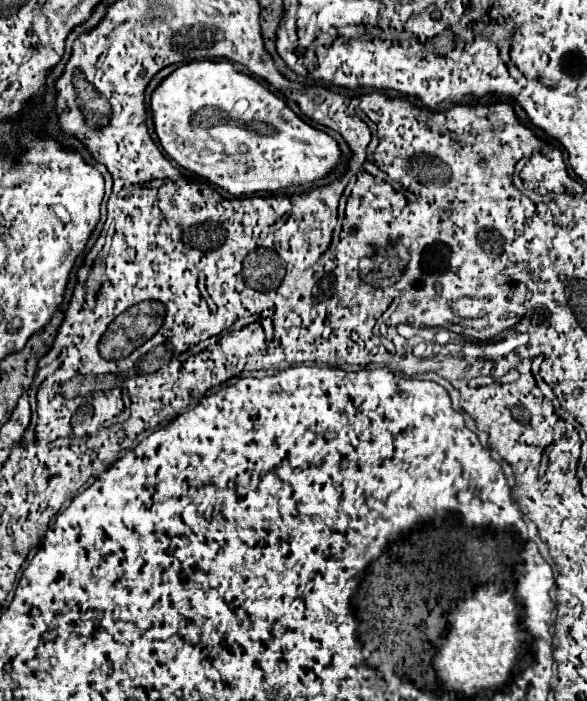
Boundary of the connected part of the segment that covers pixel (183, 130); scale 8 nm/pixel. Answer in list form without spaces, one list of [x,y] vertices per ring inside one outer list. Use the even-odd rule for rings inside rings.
[[[201,60],[183,64],[157,86],[151,98],[151,110],[155,132],[163,150],[183,168],[207,178],[211,184],[227,190],[233,196],[277,192],[289,186],[313,184],[329,174],[339,162],[339,146],[329,134],[303,122],[281,98],[271,94],[255,78],[239,72],[231,62]],[[239,100],[245,100],[249,106],[243,112],[243,118],[233,120],[231,116],[223,116],[223,112],[231,112]]]

